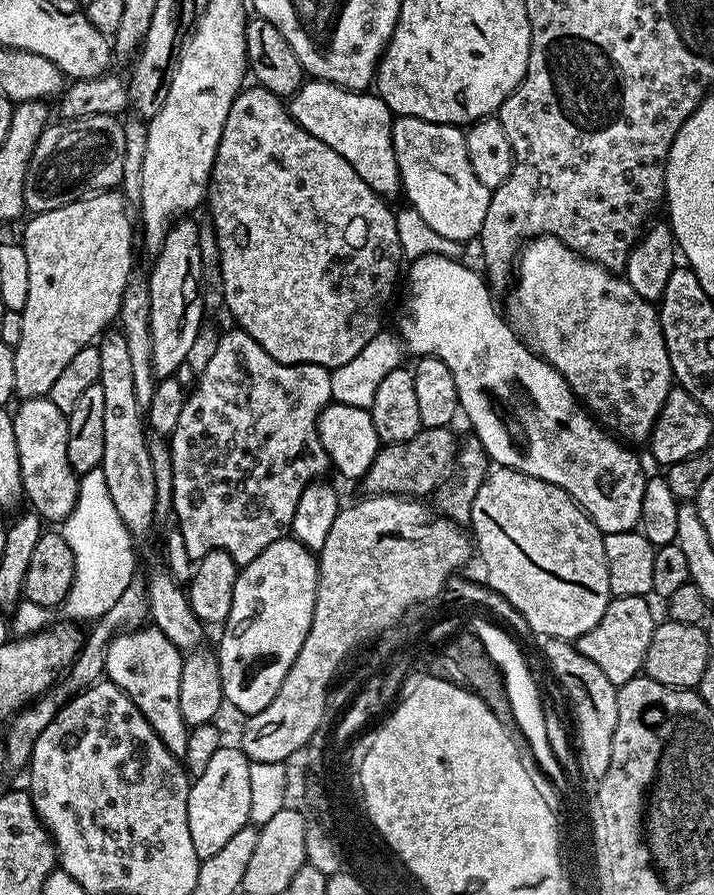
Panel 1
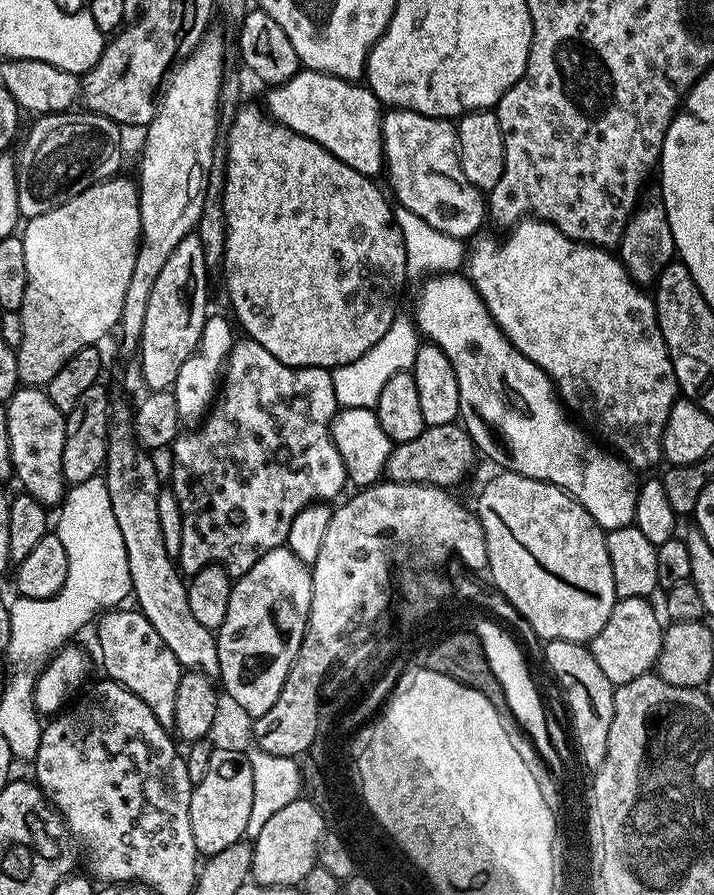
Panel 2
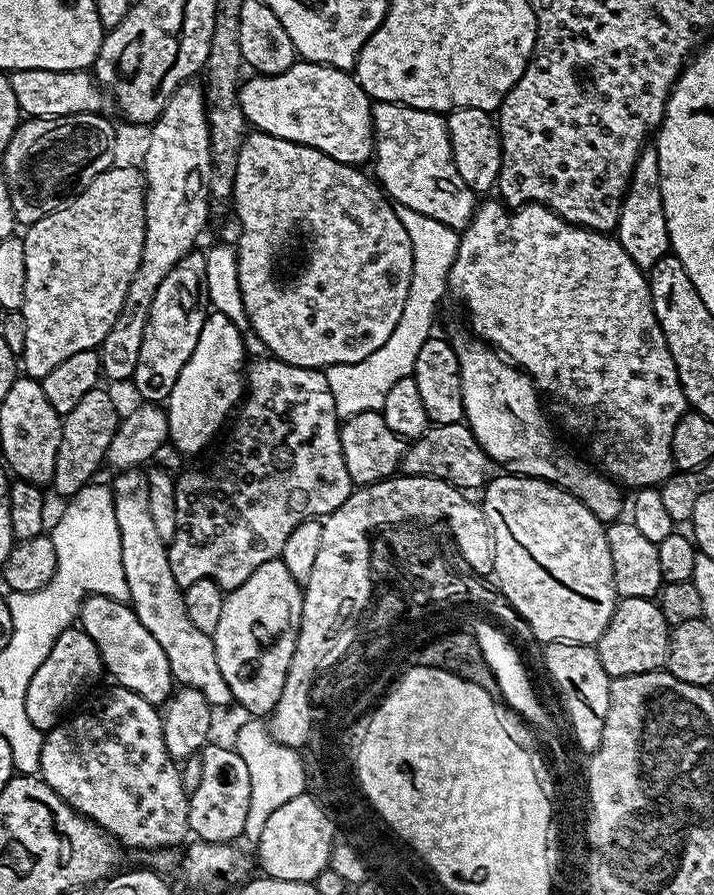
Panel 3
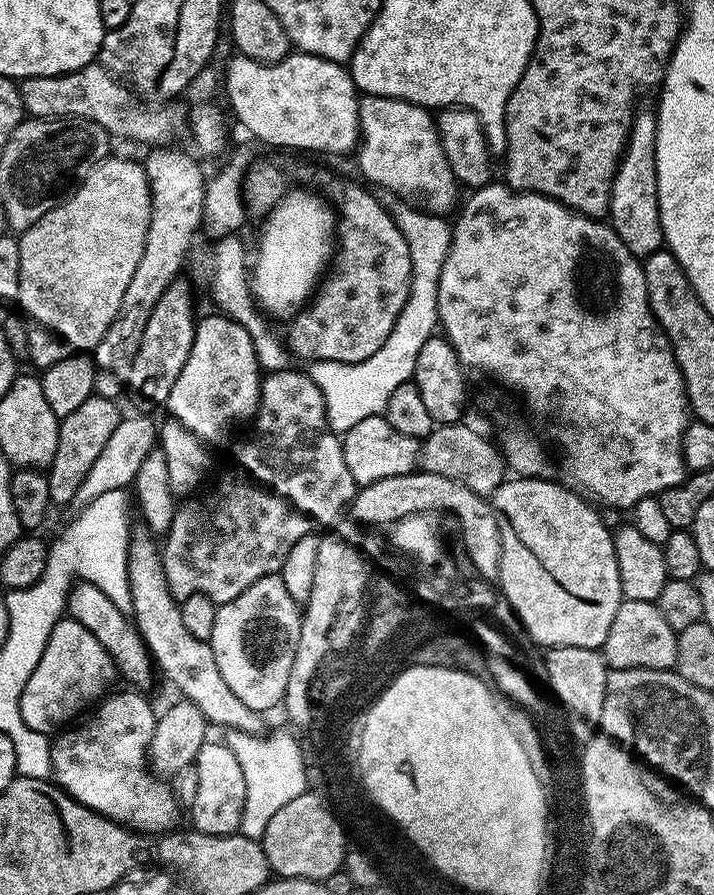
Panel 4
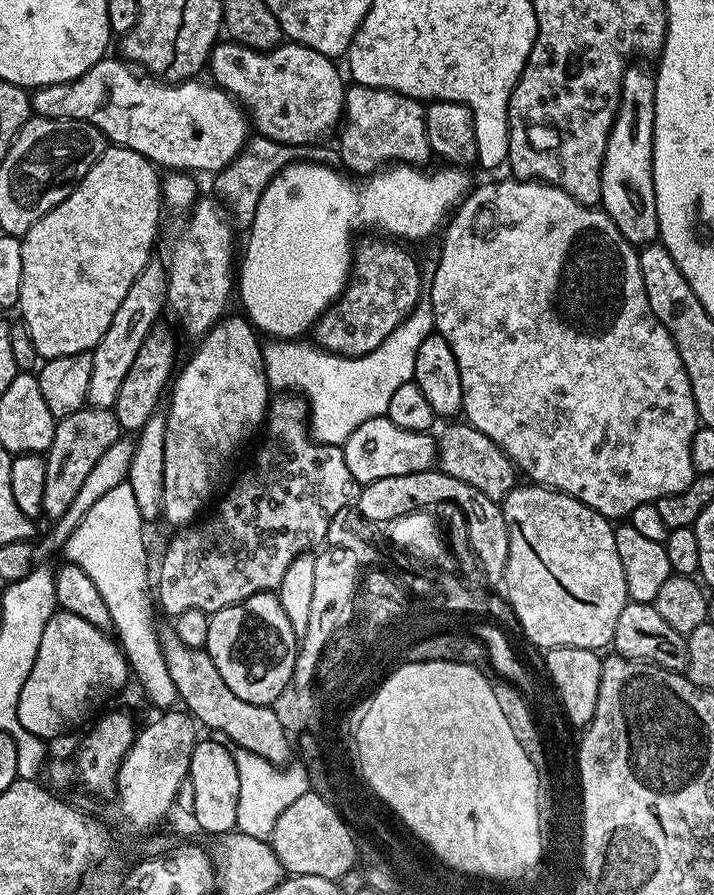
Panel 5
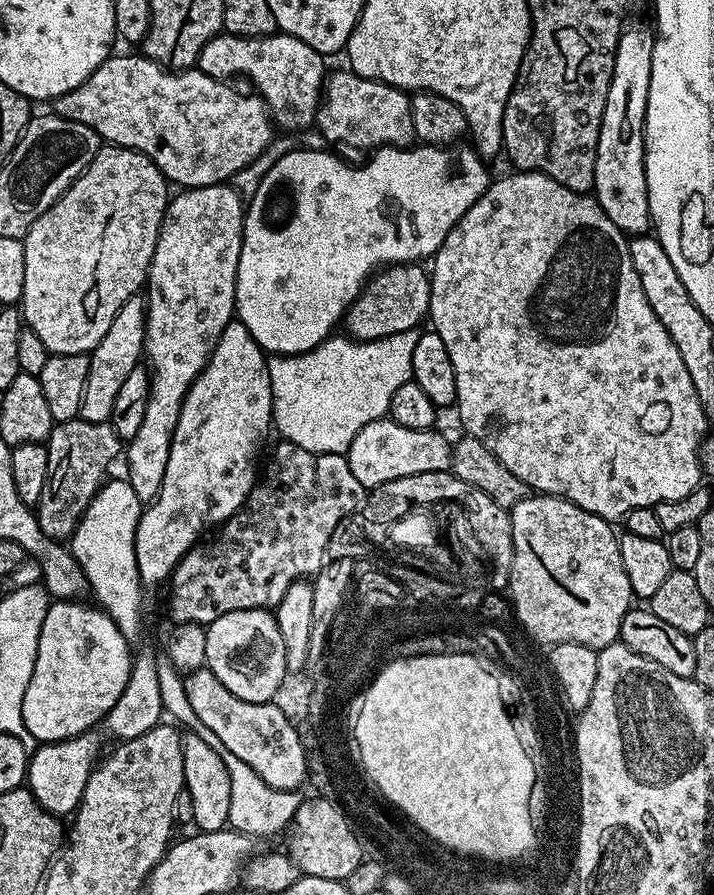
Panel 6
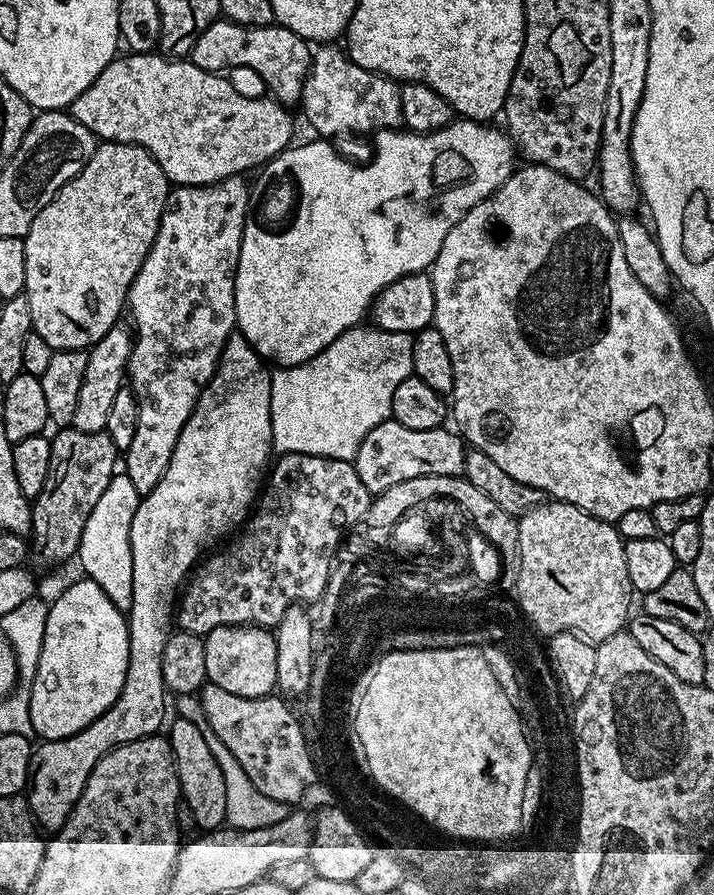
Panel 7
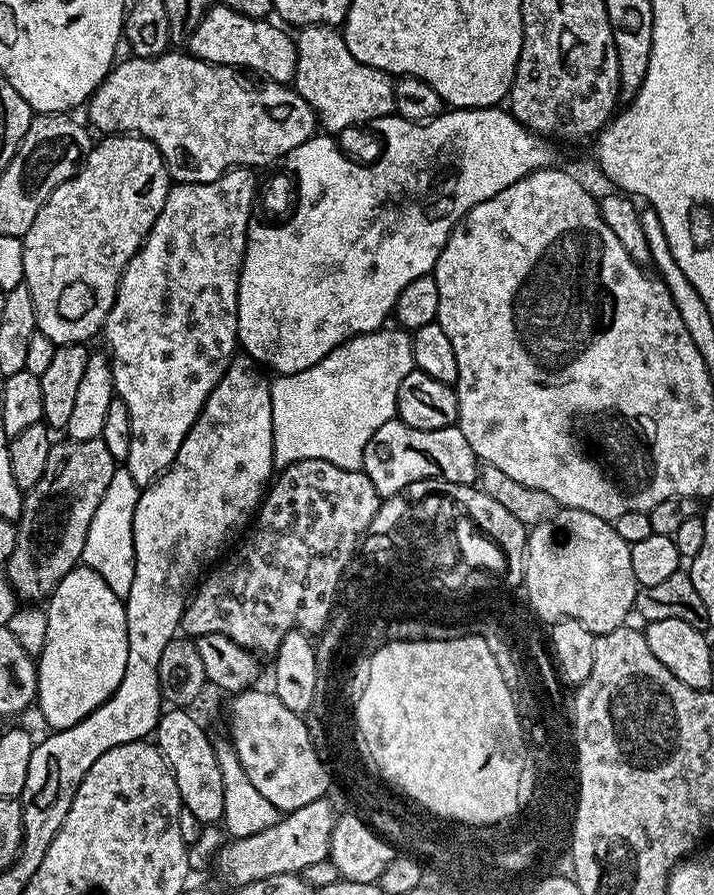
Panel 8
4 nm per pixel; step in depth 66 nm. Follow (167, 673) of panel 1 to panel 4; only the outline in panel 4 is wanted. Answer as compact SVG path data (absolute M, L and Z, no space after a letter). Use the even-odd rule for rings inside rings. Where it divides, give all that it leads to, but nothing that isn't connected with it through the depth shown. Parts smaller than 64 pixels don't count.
M77 582L67 593L66 612L71 619L86 626L86 630L90 630L90 634L94 634L94 638L98 638L98 642L102 642L102 646L108 651L112 661L116 663L117 673L121 677L125 676L132 683L129 685L133 689L148 690L144 688L148 688L152 684L154 659L147 645L144 644L144 639L140 637L140 631L136 629L135 623L125 609L114 606L114 602L110 602L110 598L106 598L106 594L102 594L102 590L98 590L98 586Z

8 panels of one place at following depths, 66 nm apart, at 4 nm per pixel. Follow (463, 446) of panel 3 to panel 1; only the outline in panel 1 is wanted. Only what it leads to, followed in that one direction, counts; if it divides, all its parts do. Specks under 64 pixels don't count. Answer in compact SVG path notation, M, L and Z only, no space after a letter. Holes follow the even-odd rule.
M451 427L421 428L410 442L385 444L374 458L370 470L364 476L362 487L368 494L383 494L385 496L407 496L409 498L424 498L435 493L441 480L448 475L448 469L456 458L458 439L452 433Z

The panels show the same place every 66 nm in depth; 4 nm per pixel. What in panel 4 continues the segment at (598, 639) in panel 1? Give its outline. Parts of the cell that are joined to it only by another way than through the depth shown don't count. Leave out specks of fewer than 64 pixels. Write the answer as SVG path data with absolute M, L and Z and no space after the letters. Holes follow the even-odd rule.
M623 599L618 606L618 614L614 614L614 622L610 622L610 634L606 634L602 655L609 669L672 670L675 669L678 658L677 635L678 633L670 626L670 622L662 618L655 603Z

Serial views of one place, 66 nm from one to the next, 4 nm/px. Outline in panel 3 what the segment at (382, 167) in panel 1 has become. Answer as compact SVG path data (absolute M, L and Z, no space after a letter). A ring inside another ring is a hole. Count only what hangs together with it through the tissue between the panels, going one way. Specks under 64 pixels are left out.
M300 60L282 74L273 76L252 74L240 85L240 105L245 121L257 132L265 132L274 138L286 138L290 142L317 148L322 150L322 154L343 164L364 166L367 160L369 163L373 159L373 101L362 90L362 86L356 81L351 71L331 68L325 64L311 64L309 60Z

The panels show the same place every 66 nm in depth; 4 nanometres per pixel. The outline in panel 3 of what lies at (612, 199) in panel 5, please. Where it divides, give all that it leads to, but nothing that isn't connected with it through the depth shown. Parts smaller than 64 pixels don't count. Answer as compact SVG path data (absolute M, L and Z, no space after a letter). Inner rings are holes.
M646 146L640 152L624 200L620 204L620 217L614 235L619 240L622 250L630 254L630 258L639 268L650 270L654 262L658 262L658 258L669 255L672 243L666 230L666 214L662 206L662 182L655 147Z

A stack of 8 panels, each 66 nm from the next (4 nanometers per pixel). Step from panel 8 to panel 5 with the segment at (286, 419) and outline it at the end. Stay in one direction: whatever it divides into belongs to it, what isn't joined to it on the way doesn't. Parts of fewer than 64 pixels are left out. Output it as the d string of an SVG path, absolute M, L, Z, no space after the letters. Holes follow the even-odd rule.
M421 302L380 345L361 356L338 356L335 352L324 351L315 343L303 344L305 341L300 338L272 338L262 348L268 387L291 390L301 397L308 396L306 408L310 413L313 441L342 446L350 434L362 426L362 422L370 422L370 418L387 413L394 390L412 380L414 358L418 358L422 338L433 335L433 332L432 305Z

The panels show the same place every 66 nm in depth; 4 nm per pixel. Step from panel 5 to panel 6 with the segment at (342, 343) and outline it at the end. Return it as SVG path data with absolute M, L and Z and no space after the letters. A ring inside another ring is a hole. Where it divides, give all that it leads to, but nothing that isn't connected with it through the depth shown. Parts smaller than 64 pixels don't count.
M419 263L390 264L375 273L360 290L360 297L348 307L347 335L353 340L377 340L390 334L411 332L421 327L420 319L428 316L432 281Z

